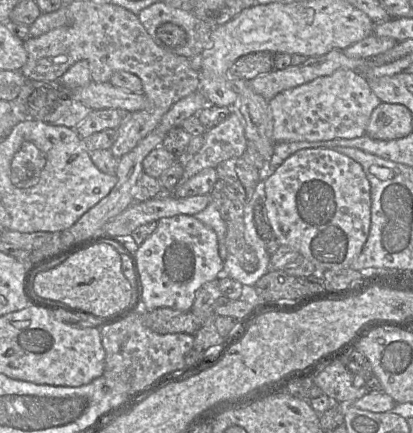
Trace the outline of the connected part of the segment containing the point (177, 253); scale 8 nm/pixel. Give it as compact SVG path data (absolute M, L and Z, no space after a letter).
M193 215L158 220L156 230L138 246L135 255L143 287L144 311L161 307L190 311L197 290L203 284L219 279L224 267L215 231Z

